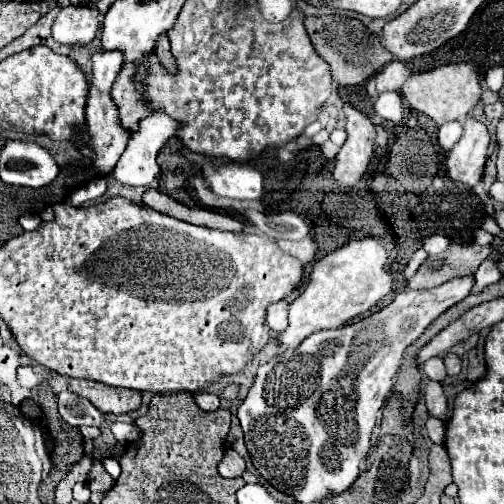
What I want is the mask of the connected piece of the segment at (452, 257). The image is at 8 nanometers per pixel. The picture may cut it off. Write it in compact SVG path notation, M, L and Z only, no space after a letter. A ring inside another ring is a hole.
M450 242L450 246L442 254L428 256L424 260L424 264L418 268L418 272L408 282L408 286L412 290L434 288L456 276L474 274L482 258L486 258L488 254L490 254L490 246L478 246L478 244L460 246L456 242Z

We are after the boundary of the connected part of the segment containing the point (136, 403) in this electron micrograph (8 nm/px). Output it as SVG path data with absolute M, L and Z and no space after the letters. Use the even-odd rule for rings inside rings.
M72 378L70 388L82 398L90 400L96 408L104 410L106 414L126 414L126 412L138 410L142 404L142 392L126 390L126 388L112 388L94 380Z

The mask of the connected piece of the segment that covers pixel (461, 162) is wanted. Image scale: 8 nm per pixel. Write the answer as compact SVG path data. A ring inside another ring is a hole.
M466 116L462 122L464 134L450 150L450 156L446 160L446 170L452 180L458 180L466 184L468 188L474 188L486 166L486 150L488 150L488 128L478 122L472 116Z

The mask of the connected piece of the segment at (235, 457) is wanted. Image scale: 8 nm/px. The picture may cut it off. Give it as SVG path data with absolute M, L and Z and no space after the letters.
M228 448L228 450L224 452L224 458L222 458L220 464L218 464L220 476L224 476L224 478L236 478L236 476L242 476L244 470L246 470L244 458L242 458L236 450Z

